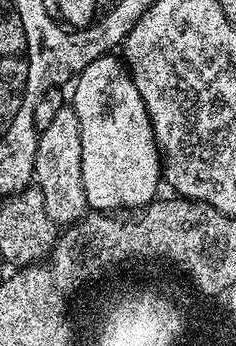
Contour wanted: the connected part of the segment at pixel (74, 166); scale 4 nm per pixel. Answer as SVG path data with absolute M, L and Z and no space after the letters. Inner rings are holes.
M70 105L58 111L53 122L39 132L35 155L36 186L42 193L46 213L57 226L77 224L89 212L85 187L82 185L82 137L77 113Z

